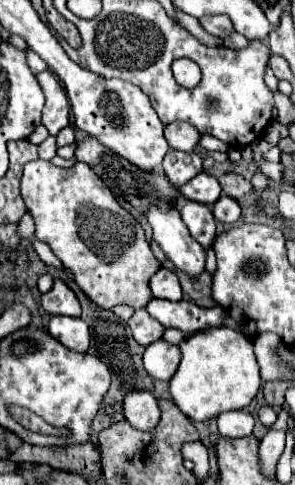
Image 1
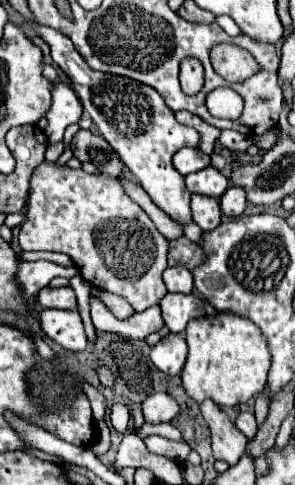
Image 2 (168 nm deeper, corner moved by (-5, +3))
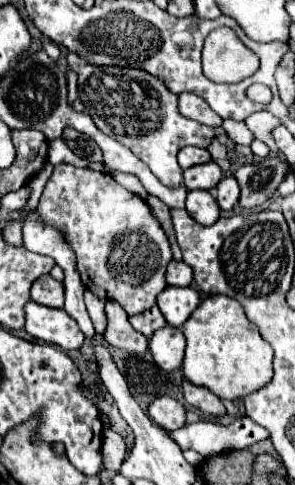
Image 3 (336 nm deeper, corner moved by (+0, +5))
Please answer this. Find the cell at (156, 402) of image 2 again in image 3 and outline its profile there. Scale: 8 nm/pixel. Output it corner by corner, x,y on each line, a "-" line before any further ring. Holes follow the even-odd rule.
171,396
155,398
149,404
147,414
155,424
159,424
159,426
163,426
167,430
177,430
177,428
181,428
185,424
185,408
183,408
183,404
179,404

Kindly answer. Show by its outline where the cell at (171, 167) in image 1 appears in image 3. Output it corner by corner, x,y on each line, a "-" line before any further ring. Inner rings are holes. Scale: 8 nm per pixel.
183,148
183,150
179,150
177,160
179,160
179,166
183,170
187,170
191,166
211,162
211,154
205,148

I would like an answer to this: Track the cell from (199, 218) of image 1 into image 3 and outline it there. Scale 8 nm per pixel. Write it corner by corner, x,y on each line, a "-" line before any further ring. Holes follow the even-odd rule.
187,192
187,212
191,214
193,220
197,220
203,226
211,226
217,222
221,208
217,206
217,200
213,198
211,192

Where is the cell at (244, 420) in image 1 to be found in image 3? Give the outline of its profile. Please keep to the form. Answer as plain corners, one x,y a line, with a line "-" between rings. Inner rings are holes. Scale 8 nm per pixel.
247,416
237,418
229,426
212,423
199,421
185,424
183,428
169,434
181,450
195,450
204,458
220,454
227,448
247,448
247,444
269,438
269,432
263,426
251,422

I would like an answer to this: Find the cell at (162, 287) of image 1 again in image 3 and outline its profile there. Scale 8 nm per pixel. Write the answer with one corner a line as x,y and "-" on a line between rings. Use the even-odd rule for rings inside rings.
171,260
167,270
165,270
165,280
169,286
191,286
193,272
185,262

